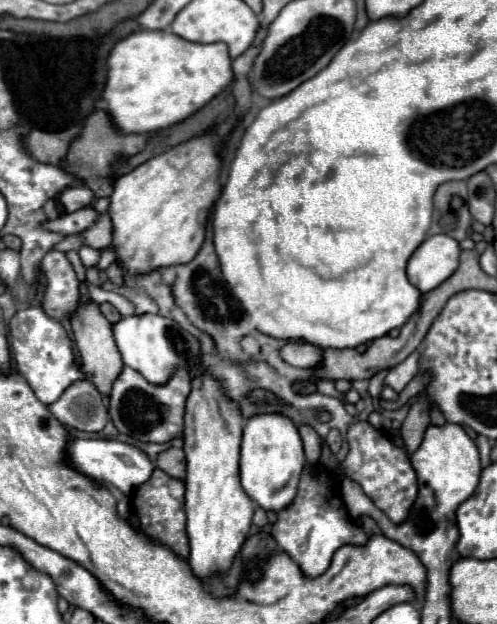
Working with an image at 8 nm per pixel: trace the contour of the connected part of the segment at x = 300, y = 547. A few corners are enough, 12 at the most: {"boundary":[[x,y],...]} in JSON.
{"boundary":[[304,467],[272,525],[278,549],[308,577],[338,547],[364,545],[338,477]]}

